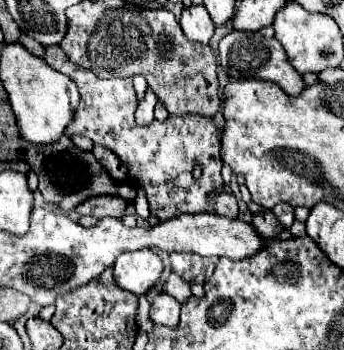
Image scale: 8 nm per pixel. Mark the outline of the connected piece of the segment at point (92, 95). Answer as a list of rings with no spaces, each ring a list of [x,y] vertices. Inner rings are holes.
[[[47,51],[43,59],[57,71],[69,75],[77,83],[79,93],[81,93],[81,105],[75,109],[75,117],[73,117],[71,125],[67,127],[65,135],[67,137],[83,135],[83,137],[89,137],[95,145],[111,149],[127,165],[129,183],[133,187],[141,187],[145,191],[151,215],[155,215],[163,223],[181,215],[181,213],[213,213],[213,215],[223,215],[223,217],[237,217],[237,213],[239,213],[237,199],[231,193],[223,191],[223,177],[221,177],[223,161],[221,161],[219,149],[221,149],[221,133],[225,129],[225,119],[223,119],[221,111],[219,111],[219,115],[215,115],[215,119],[203,119],[203,115],[181,115],[181,117],[169,115],[165,121],[155,119],[151,125],[139,127],[133,119],[139,101],[137,101],[137,93],[135,93],[131,77],[127,77],[127,79],[99,79],[91,71],[85,71],[83,67],[73,65],[63,53],[51,55]],[[195,161],[199,161],[203,165],[203,175],[199,179],[195,179],[191,175]],[[213,189],[217,189],[219,193],[217,193],[217,197],[211,199],[209,191],[213,191]]]

